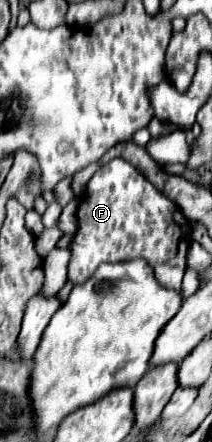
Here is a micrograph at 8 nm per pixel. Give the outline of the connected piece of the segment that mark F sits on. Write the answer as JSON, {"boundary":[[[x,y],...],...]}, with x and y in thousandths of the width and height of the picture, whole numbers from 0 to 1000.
{"boundary":[[[528,360],[509,373],[462,382],[462,391],[443,391],[377,446],[358,491],[368,518],[321,554],[340,577],[321,600],[321,636],[349,645],[396,640],[472,595],[689,586],[764,649],[849,654],[896,550],[887,495],[858,486],[840,464],[774,446],[604,364]]]}

